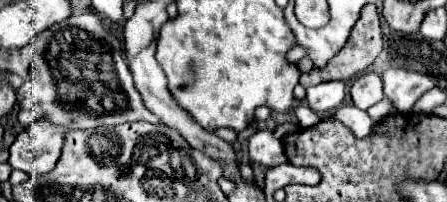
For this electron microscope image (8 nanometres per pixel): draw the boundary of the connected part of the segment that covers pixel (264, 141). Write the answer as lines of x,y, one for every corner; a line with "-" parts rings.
257,130
249,138
249,158
251,158
251,162
263,164
267,168
287,162
281,140
277,140
273,136
273,132
269,132
269,130

